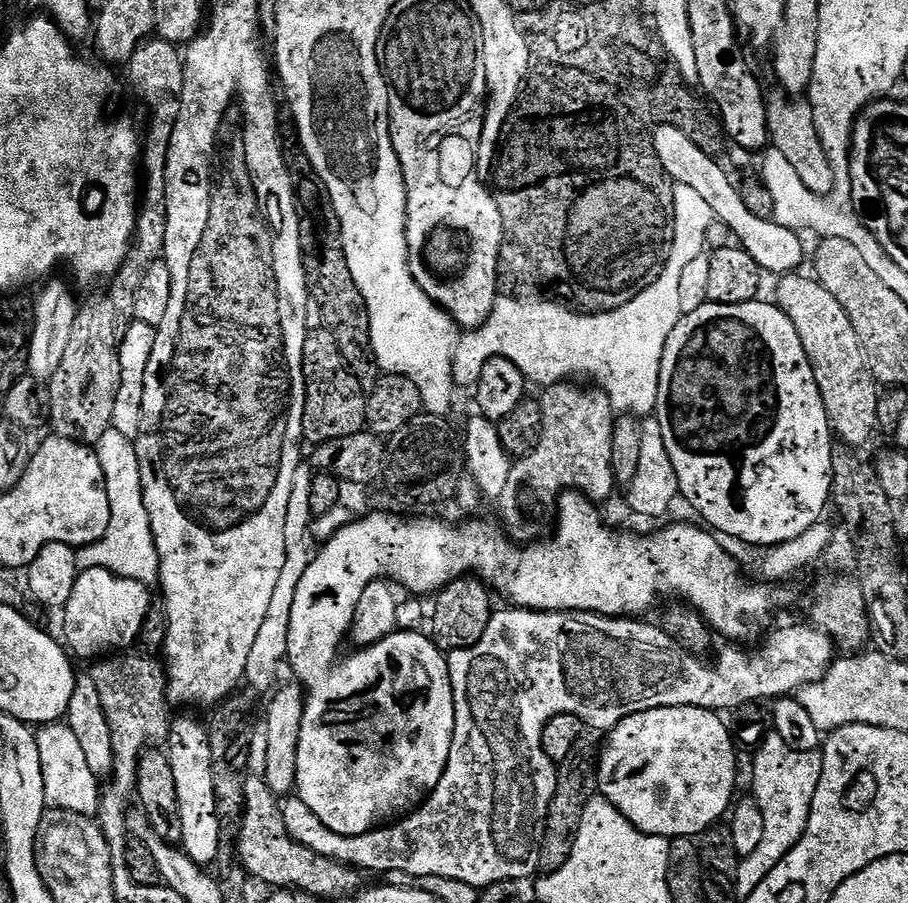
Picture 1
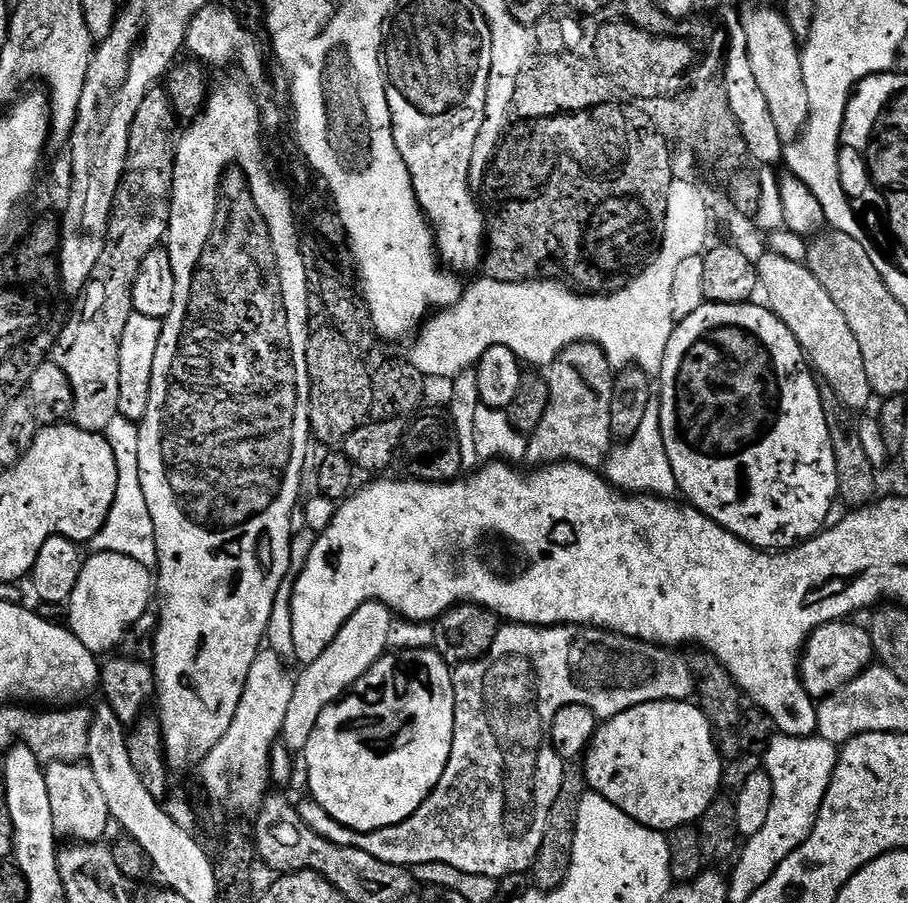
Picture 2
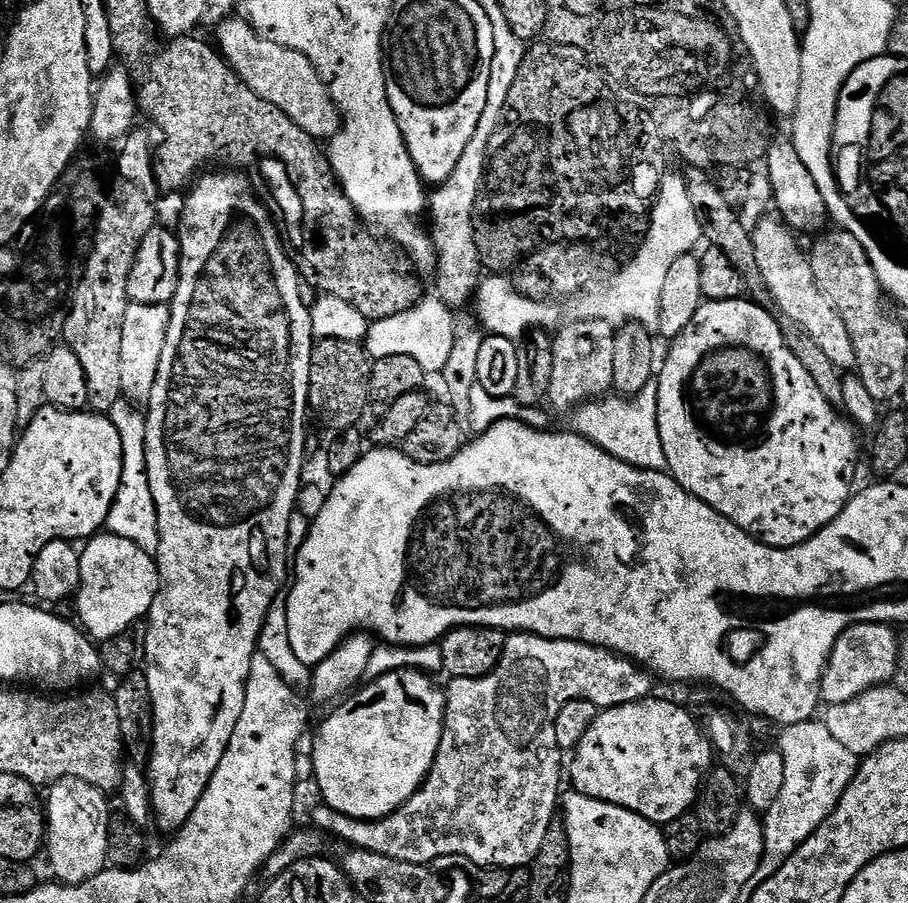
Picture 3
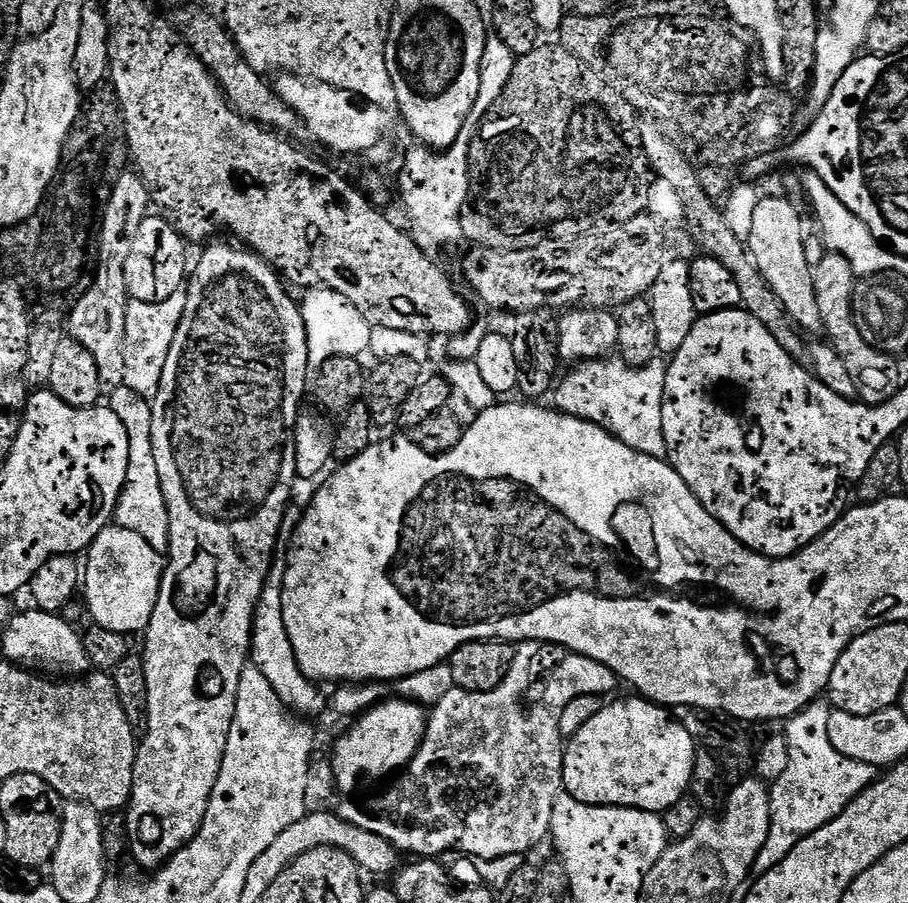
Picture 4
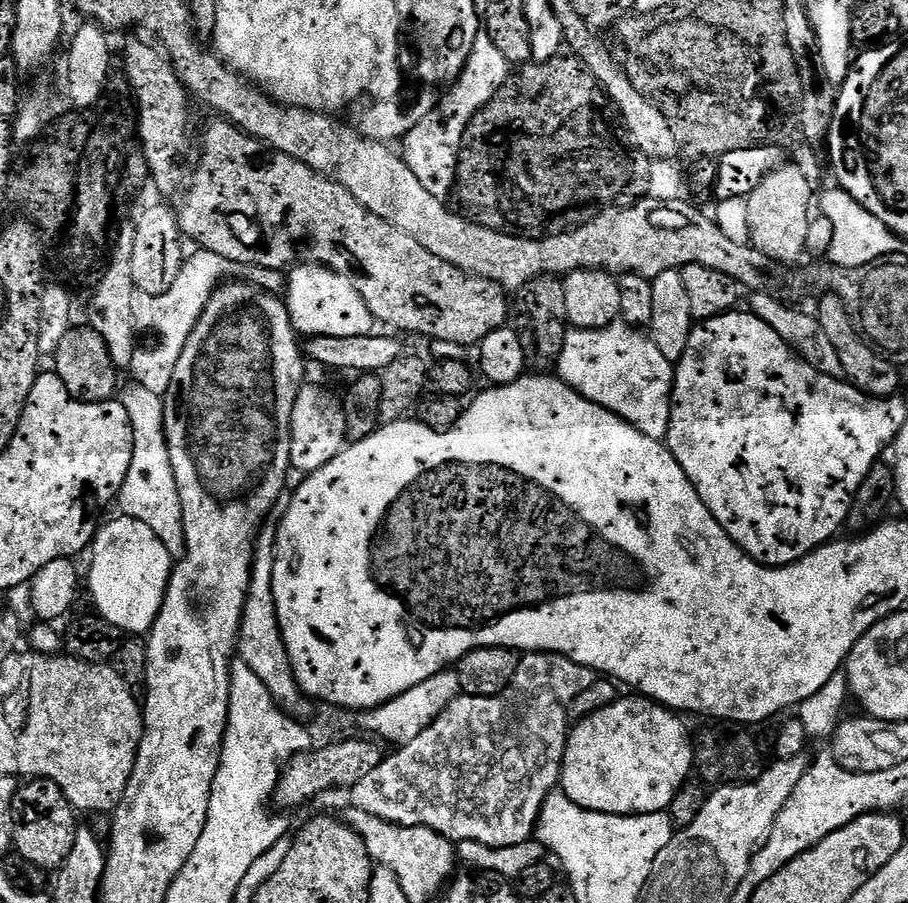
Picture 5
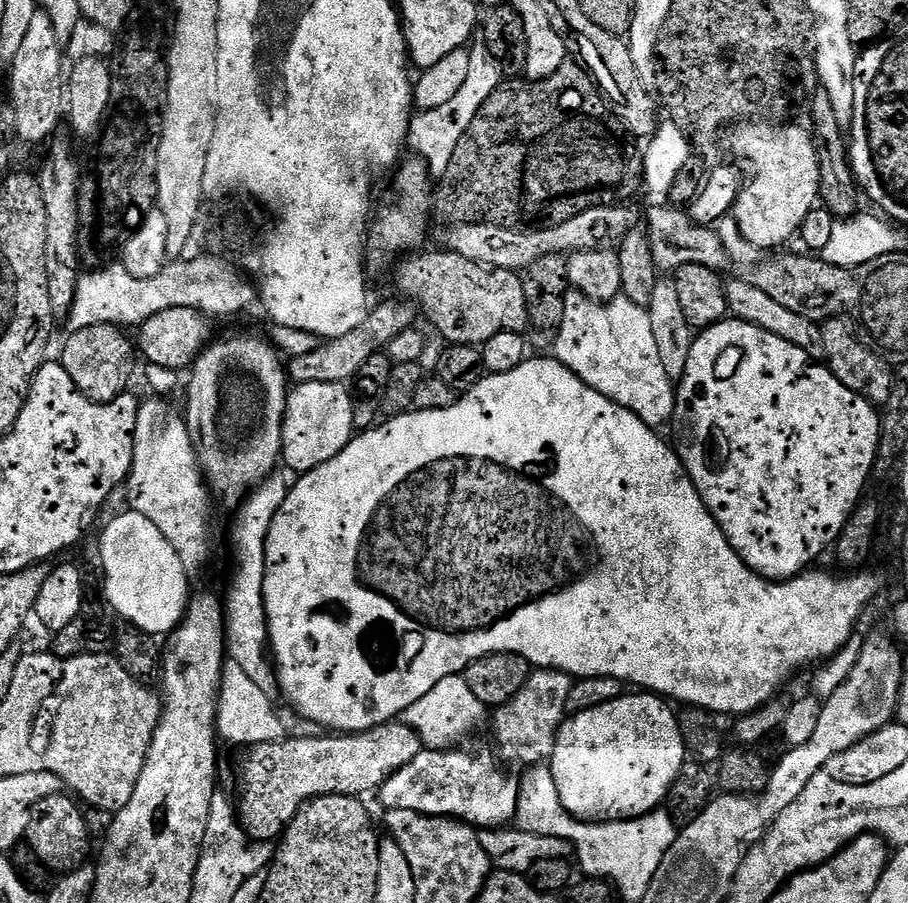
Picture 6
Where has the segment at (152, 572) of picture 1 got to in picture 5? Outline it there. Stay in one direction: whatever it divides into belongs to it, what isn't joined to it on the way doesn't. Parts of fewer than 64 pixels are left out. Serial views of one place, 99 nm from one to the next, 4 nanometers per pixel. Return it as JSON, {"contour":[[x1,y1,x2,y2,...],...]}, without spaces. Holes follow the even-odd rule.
{"contour":[[132,382,129,385,124,396,122,392,122,403,132,419,134,450,130,470,120,488,119,511,138,522,146,522,146,526,162,538,168,553,179,558,184,555,184,514,178,486,174,482,174,470,170,466,168,444,164,440,164,402,161,396,146,390,141,384]]}

